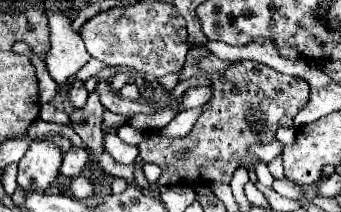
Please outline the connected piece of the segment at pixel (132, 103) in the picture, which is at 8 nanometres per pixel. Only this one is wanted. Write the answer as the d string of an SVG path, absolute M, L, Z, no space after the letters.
M104 68L100 74L98 74L100 82L96 86L98 94L100 94L100 102L114 114L122 114L126 118L132 118L136 114L154 114L158 112L160 108L170 108L174 112L180 112L180 104L184 100L184 94L180 98L174 98L172 96L172 90L166 90L158 78L150 76L150 74L144 74L144 78L140 78L138 72L134 70L128 70L128 68Z

